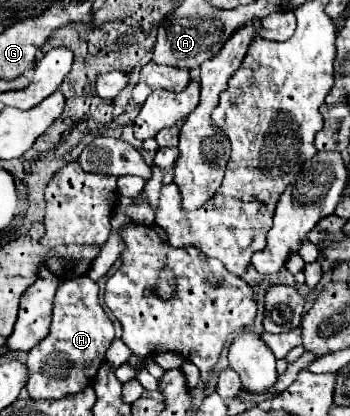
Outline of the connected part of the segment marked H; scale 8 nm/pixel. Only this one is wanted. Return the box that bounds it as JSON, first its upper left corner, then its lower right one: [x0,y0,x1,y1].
[27,276,113,400]

